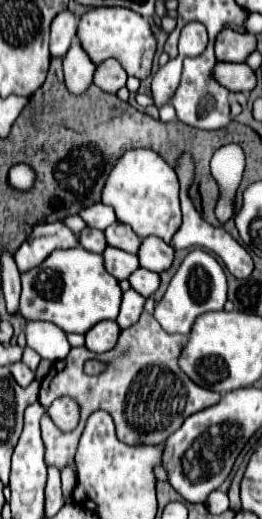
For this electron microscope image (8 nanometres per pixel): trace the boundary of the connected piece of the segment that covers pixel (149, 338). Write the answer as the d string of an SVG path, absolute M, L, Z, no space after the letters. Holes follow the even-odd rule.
M142 313L136 325L120 333L118 345L112 351L96 354L86 347L76 347L68 353L66 359L56 361L42 383L40 403L48 407L54 399L68 395L78 399L82 407L82 417L80 417L78 429L70 433L62 433L50 419L42 419L42 439L46 443L46 465L56 465L58 469L62 469L66 463L70 463L74 467L78 435L84 431L88 415L98 409L104 409L112 415L120 441L128 445L140 445L140 443L156 445L160 441L166 441L166 437L172 435L186 421L188 415L218 403L220 393L214 393L210 389L196 385L192 379L188 379L186 373L182 373L178 359L180 359L180 353L184 351L186 339L188 337L184 335L164 333L160 323L152 315ZM92 357L106 363L106 369L94 377L82 371L84 361Z

